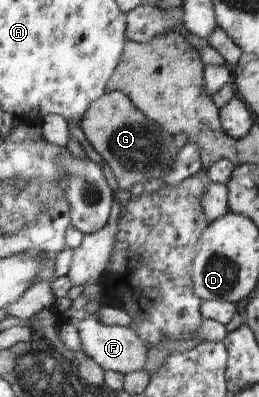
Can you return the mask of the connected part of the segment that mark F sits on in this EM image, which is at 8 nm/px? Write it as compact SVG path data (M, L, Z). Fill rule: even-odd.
M97 314L89 315L75 325L81 338L82 352L89 358L93 358L106 372L114 371L125 375L145 369L148 345L131 328L102 324L98 321Z

